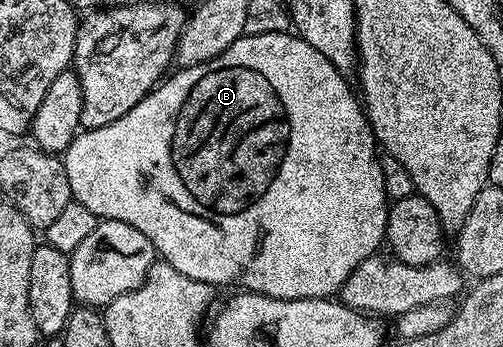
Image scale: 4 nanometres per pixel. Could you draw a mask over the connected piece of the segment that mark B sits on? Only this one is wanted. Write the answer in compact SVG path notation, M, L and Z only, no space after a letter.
M285 31L261 33L260 35L244 34L237 41L233 41L233 45L229 45L229 49L225 49L225 53L192 67L179 67L176 72L176 75L174 73L168 74L158 87L154 87L144 99L137 101L137 105L133 105L133 109L129 109L129 113L125 113L125 117L117 117L117 121L113 121L113 125L101 125L101 129L93 129L92 131L80 130L79 134L75 136L73 142L61 155L65 165L65 173L69 177L72 200L85 205L85 209L89 209L89 213L93 213L100 220L125 221L125 225L133 225L133 229L145 233L145 237L149 237L149 241L155 246L156 256L162 262L173 265L173 269L177 269L177 273L185 273L185 277L193 277L193 281L205 281L216 289L235 287L231 289L242 289L244 292L256 295L268 295L274 299L330 299L338 296L342 292L347 278L357 269L357 265L361 265L361 261L376 254L384 246L387 238L387 208L389 206L389 200L385 193L385 177L381 173L381 162L377 155L375 159L377 140L375 134L371 132L371 123L367 119L367 112L360 96L356 94L353 87L353 92L351 92L351 87L347 84L348 76L339 71L333 65L333 61L329 61L329 57L325 57L325 53L317 53L317 49L313 49L313 45L309 45L309 41L300 39L298 34Z

